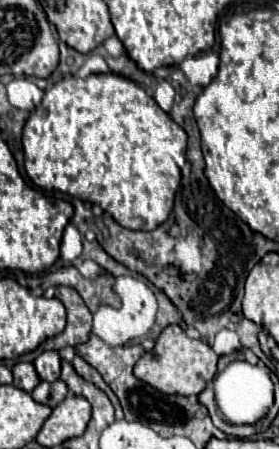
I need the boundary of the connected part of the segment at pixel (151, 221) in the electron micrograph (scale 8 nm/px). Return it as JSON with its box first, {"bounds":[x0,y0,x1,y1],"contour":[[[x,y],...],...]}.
{"bounds":[21,74,187,230],"contour":[[[89,74],[87,78],[71,76],[71,78],[63,78],[63,80],[55,82],[51,88],[45,90],[41,104],[27,118],[27,122],[23,126],[23,136],[21,136],[21,140],[23,140],[23,154],[25,154],[25,172],[27,172],[27,176],[31,178],[31,182],[35,186],[39,186],[43,190],[59,190],[59,192],[71,194],[71,196],[75,196],[79,200],[87,200],[91,204],[99,204],[107,214],[111,214],[115,218],[115,222],[119,222],[123,228],[129,228],[129,230],[155,230],[155,226],[163,224],[169,218],[169,212],[173,208],[175,190],[177,190],[179,180],[181,180],[181,168],[187,162],[187,138],[185,130],[179,124],[175,124],[169,118],[169,114],[163,112],[157,106],[157,102],[143,88],[139,88],[131,80],[125,80],[125,78],[119,78],[119,76],[113,76],[113,74]]]}

